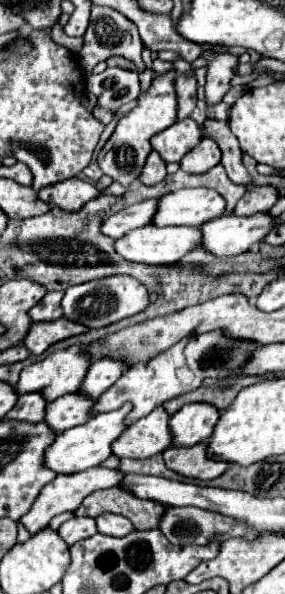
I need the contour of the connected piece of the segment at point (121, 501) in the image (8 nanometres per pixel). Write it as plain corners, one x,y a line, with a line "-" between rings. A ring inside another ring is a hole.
112,487
88,495
76,509
76,515
98,517
100,513
120,513
128,517
136,529
146,531
160,525
160,517
166,513
166,509
168,507
158,501
134,497
134,493
124,487

